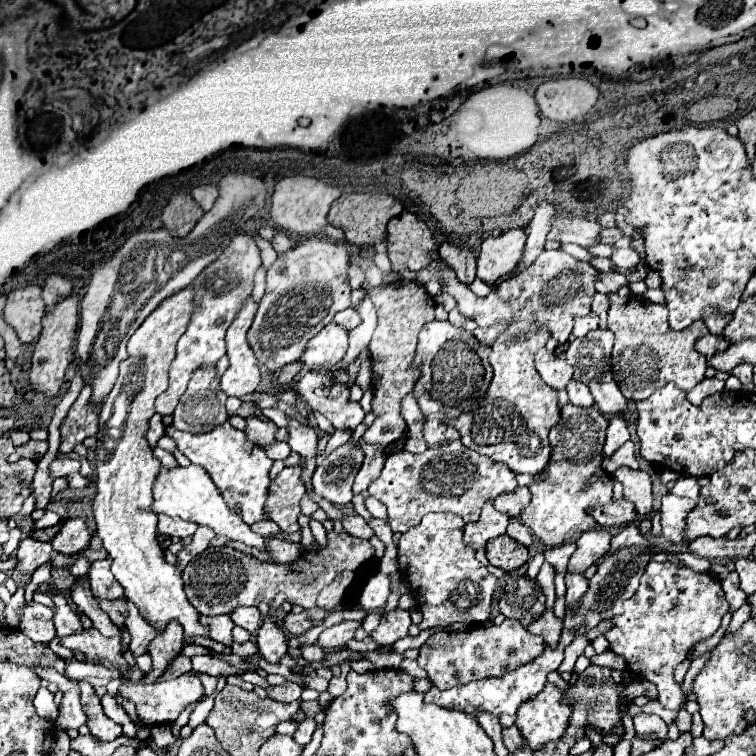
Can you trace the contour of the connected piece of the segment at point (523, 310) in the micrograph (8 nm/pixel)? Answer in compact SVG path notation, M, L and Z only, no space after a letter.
M561 248L541 252L529 268L505 278L499 288L485 298L477 298L465 284L461 284L455 278L455 272L443 260L431 262L427 268L439 276L437 280L441 284L441 292L453 296L461 314L475 320L479 328L491 328L497 322L513 324L519 320L531 320L533 324L539 324L539 328L547 328L551 332L551 338L555 338L559 344L565 344L569 334L573 332L573 318L587 316L591 312L595 282L599 280L597 268L575 260Z

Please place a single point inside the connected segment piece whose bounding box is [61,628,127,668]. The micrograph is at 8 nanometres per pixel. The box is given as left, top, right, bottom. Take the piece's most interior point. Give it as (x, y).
(96, 648)

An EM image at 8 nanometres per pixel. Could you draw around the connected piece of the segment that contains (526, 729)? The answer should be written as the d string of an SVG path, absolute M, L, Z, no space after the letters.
M547 682L539 696L527 700L527 704L521 704L515 726L519 728L529 748L541 748L543 744L563 736L571 706L561 704L561 696L563 692Z

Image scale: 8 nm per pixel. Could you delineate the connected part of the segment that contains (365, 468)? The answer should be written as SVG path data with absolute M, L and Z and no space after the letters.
M361 440L361 448L365 452L365 460L363 460L361 470L357 472L353 494L361 494L381 474L381 468L385 464L385 452L381 448L373 448L371 444L365 444L363 440Z

